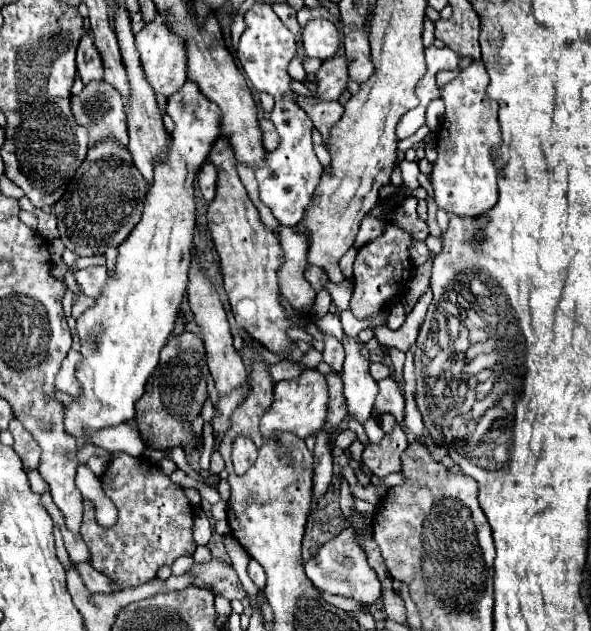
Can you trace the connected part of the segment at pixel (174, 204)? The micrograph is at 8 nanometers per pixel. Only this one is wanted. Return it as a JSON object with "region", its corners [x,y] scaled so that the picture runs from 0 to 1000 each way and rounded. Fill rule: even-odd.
{"region":[[[310,133],[310,139],[303,146],[296,146],[286,158],[283,158],[283,181],[293,187],[296,193],[296,206],[289,212],[289,238],[286,244],[272,247],[272,257],[262,263],[262,288],[259,295],[252,298],[249,304],[249,314],[245,314],[245,333],[242,333],[242,342],[239,342],[239,352],[225,361],[225,368],[215,374],[215,380],[198,393],[201,396],[201,406],[198,406],[198,422],[195,422],[195,431],[198,431],[198,441],[184,441],[181,444],[181,453],[174,460],[174,469],[164,472],[164,485],[154,488],[154,491],[144,491],[134,504],[130,504],[130,526],[134,526],[134,536],[137,536],[137,564],[140,571],[134,574],[130,580],[130,605],[134,605],[134,628],[127,628],[127,634],[120,640],[110,643],[110,681],[130,694],[130,713],[144,704],[157,704],[151,697],[151,681],[174,681],[174,678],[191,678],[191,675],[201,675],[208,672],[212,666],[222,666],[228,659],[228,637],[242,628],[245,621],[245,609],[252,602],[252,596],[259,593],[259,586],[266,583],[269,577],[269,558],[272,552],[283,545],[293,520],[296,520],[296,510],[299,510],[299,498],[303,498],[303,485],[310,479],[310,466],[313,466],[313,456],[316,456],[316,428],[320,428],[320,396],[323,396],[323,384],[327,384],[327,365],[330,365],[330,311],[327,311],[327,282],[330,282],[330,273],[333,266],[347,257],[350,244],[354,244],[354,235],[357,228],[371,219],[371,187],[374,187],[374,174],[357,162],[357,158],[347,158],[347,152],[340,149],[340,143],[333,139],[333,133]]]}

